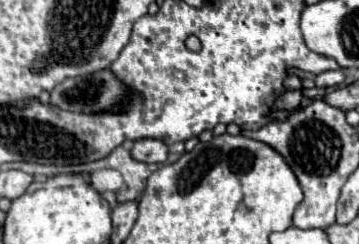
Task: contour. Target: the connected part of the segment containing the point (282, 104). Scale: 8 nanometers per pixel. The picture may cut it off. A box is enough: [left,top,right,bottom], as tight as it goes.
[274,89,303,111]

